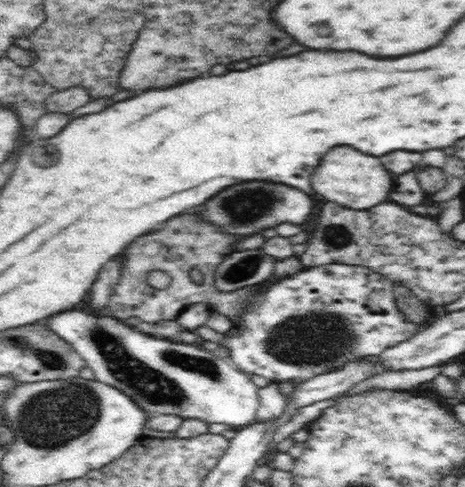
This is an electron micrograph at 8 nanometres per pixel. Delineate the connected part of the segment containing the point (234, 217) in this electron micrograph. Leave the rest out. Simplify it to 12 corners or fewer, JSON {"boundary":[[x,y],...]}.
{"boundary":[[245,182],[199,212],[231,234],[303,224],[313,200],[285,184]]}

